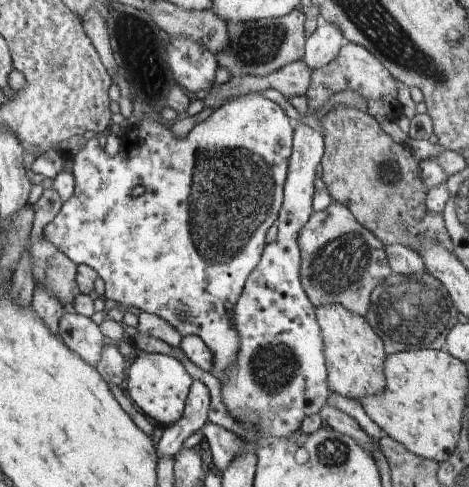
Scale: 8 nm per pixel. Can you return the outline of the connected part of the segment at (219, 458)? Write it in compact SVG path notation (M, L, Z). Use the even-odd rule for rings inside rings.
M206 421L202 429L203 436L210 445L214 466L224 471L230 465L230 461L238 457L238 453L242 453L242 441L233 431L210 421Z

